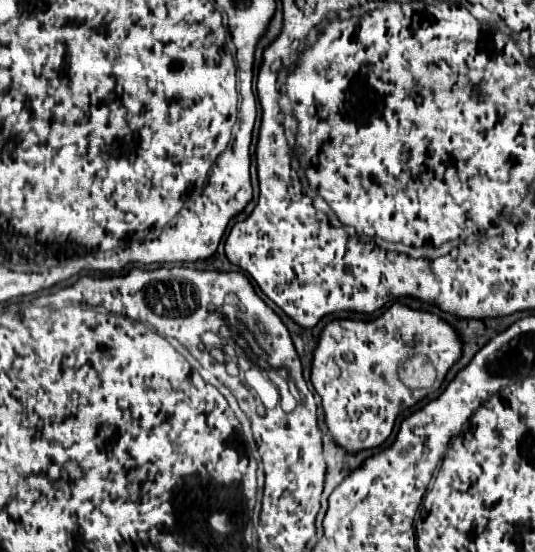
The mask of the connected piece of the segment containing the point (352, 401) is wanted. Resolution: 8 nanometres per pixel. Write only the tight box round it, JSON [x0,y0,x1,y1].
[310,303,462,453]

